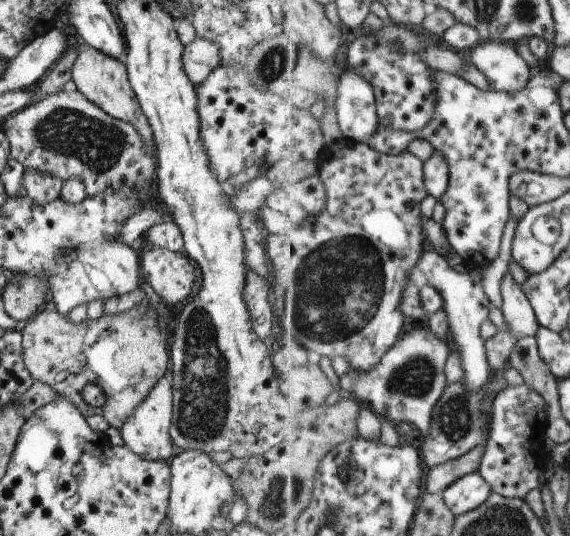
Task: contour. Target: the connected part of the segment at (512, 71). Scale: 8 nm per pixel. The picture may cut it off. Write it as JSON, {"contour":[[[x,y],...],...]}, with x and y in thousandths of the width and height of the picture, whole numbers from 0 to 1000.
{"contour":[[[846,76],[821,101],[832,119],[858,146],[861,162],[867,170],[905,174],[919,168],[935,147],[937,127],[923,116],[923,108],[912,103],[905,91],[905,82]]]}

